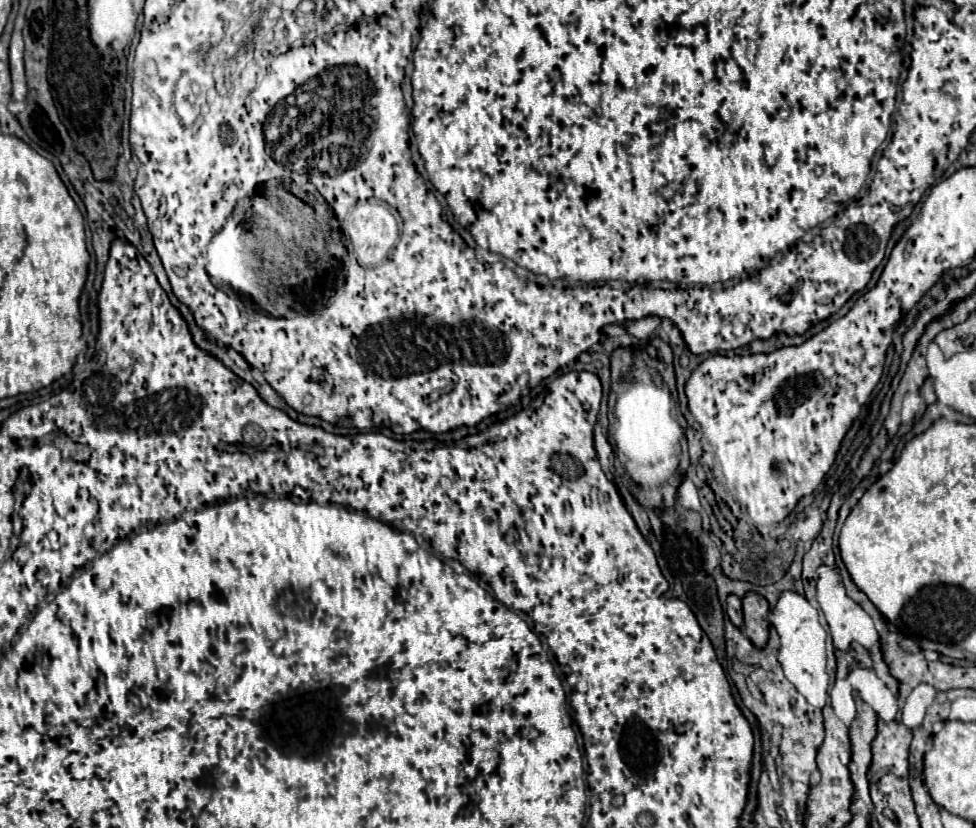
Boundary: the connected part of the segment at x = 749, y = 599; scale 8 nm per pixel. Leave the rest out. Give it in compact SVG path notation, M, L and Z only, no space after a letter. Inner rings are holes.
M747 593L743 597L743 615L745 615L745 635L751 643L763 649L769 641L769 603L757 593Z

